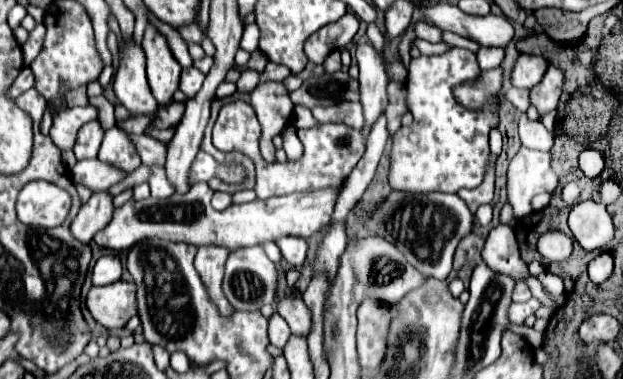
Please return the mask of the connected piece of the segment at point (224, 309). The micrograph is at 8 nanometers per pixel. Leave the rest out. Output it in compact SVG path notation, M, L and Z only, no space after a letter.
M203 246L197 250L195 256L195 268L201 276L201 282L211 298L211 302L217 306L221 316L231 316L235 308L229 304L229 300L223 294L221 282L223 282L223 270L225 270L225 260L227 260L227 250L223 248L213 248L213 246Z

